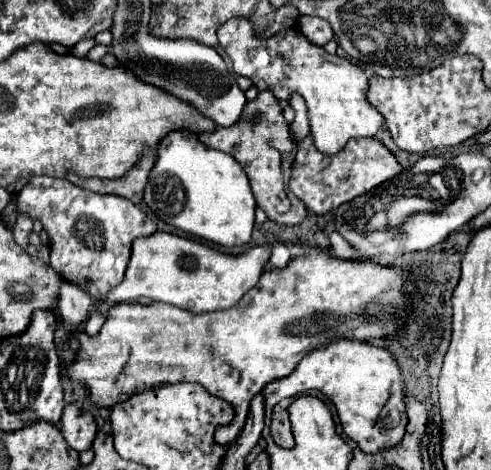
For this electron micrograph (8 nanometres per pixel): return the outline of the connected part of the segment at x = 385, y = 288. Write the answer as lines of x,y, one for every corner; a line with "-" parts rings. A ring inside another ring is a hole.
313,250
307,258
291,260
283,270
265,270
257,286
229,310
195,316
185,314
185,310
177,310
175,306
165,306
163,302
151,302
149,306
137,302
115,304
109,308
105,324
97,336
87,336
85,330
77,330
65,338
61,360
65,362
69,380
75,386
83,384
91,402
101,408
113,408
117,402
127,400
131,394
143,392
137,388
149,390
175,382
201,384
211,396
229,402
235,410
235,420
227,426
217,426
215,430
215,442
229,446
245,426
253,394
259,394
265,384
291,374
303,358
295,354
325,348
341,338
371,340
393,334
393,330
397,330
397,320
405,320
403,304
405,298
401,298
401,274
397,274
395,268
371,262
339,260
331,252
-
383,312
387,312
387,322
383,322

